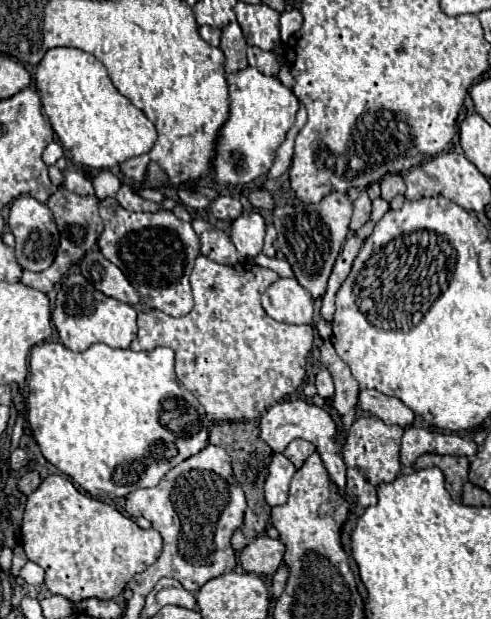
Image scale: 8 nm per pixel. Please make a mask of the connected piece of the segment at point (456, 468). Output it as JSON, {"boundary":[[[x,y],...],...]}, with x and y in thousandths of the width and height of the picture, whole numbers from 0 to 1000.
{"boundary":[[[859,733],[843,756],[876,756],[876,753],[892,753],[904,766],[908,766],[908,788],[916,792],[916,801],[937,811],[941,808],[941,785],[953,775],[953,756],[957,746],[945,737],[896,737],[896,733]]]}

